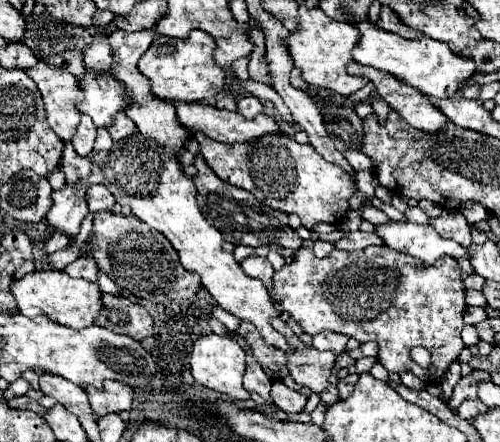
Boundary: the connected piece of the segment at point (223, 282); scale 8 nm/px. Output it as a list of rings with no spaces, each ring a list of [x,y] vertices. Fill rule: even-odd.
[[[140,133],[128,137],[126,141],[114,143],[110,151],[96,153],[94,169],[88,179],[80,181],[76,189],[64,187],[52,193],[52,209],[48,211],[46,219],[54,233],[78,235],[82,220],[89,213],[84,189],[92,183],[106,185],[122,207],[130,207],[140,221],[148,223],[152,229],[158,229],[176,249],[182,267],[200,275],[202,285],[210,291],[210,295],[220,307],[224,307],[228,313],[236,315],[238,319],[246,319],[254,323],[264,343],[282,349],[286,353],[294,353],[294,349],[288,345],[284,335],[280,335],[270,323],[272,319],[280,319],[282,313],[272,301],[266,285],[262,285],[262,281],[254,277],[248,277],[242,271],[240,263],[234,259],[234,253],[222,249],[224,235],[216,227],[212,227],[200,213],[196,201],[196,187],[192,179],[188,179],[182,173],[178,157],[166,157],[166,153],[158,143],[146,141]]]

